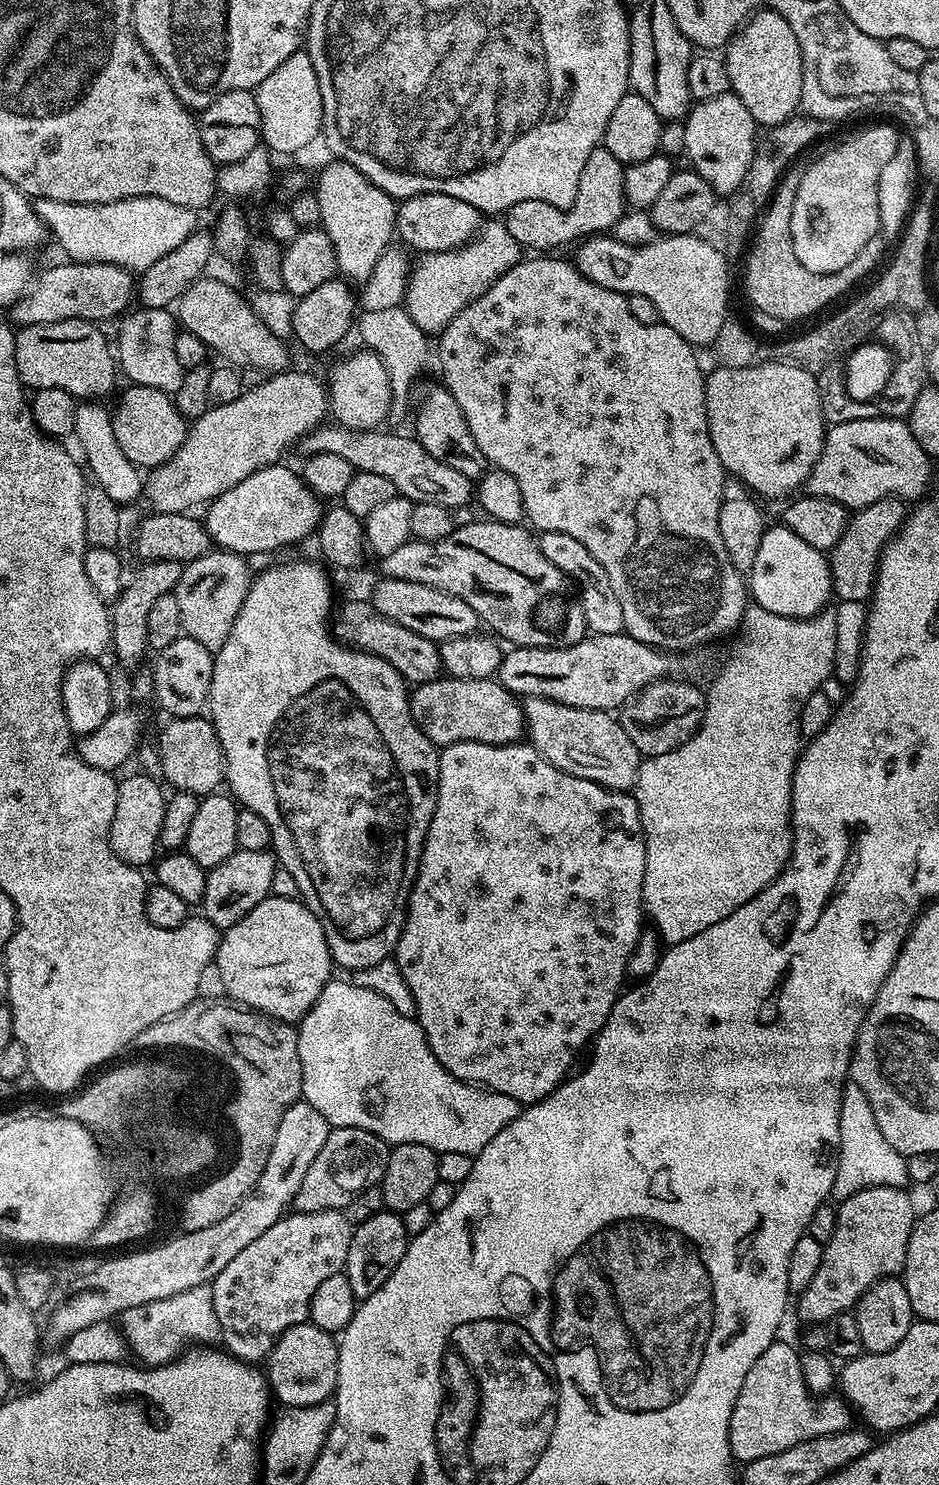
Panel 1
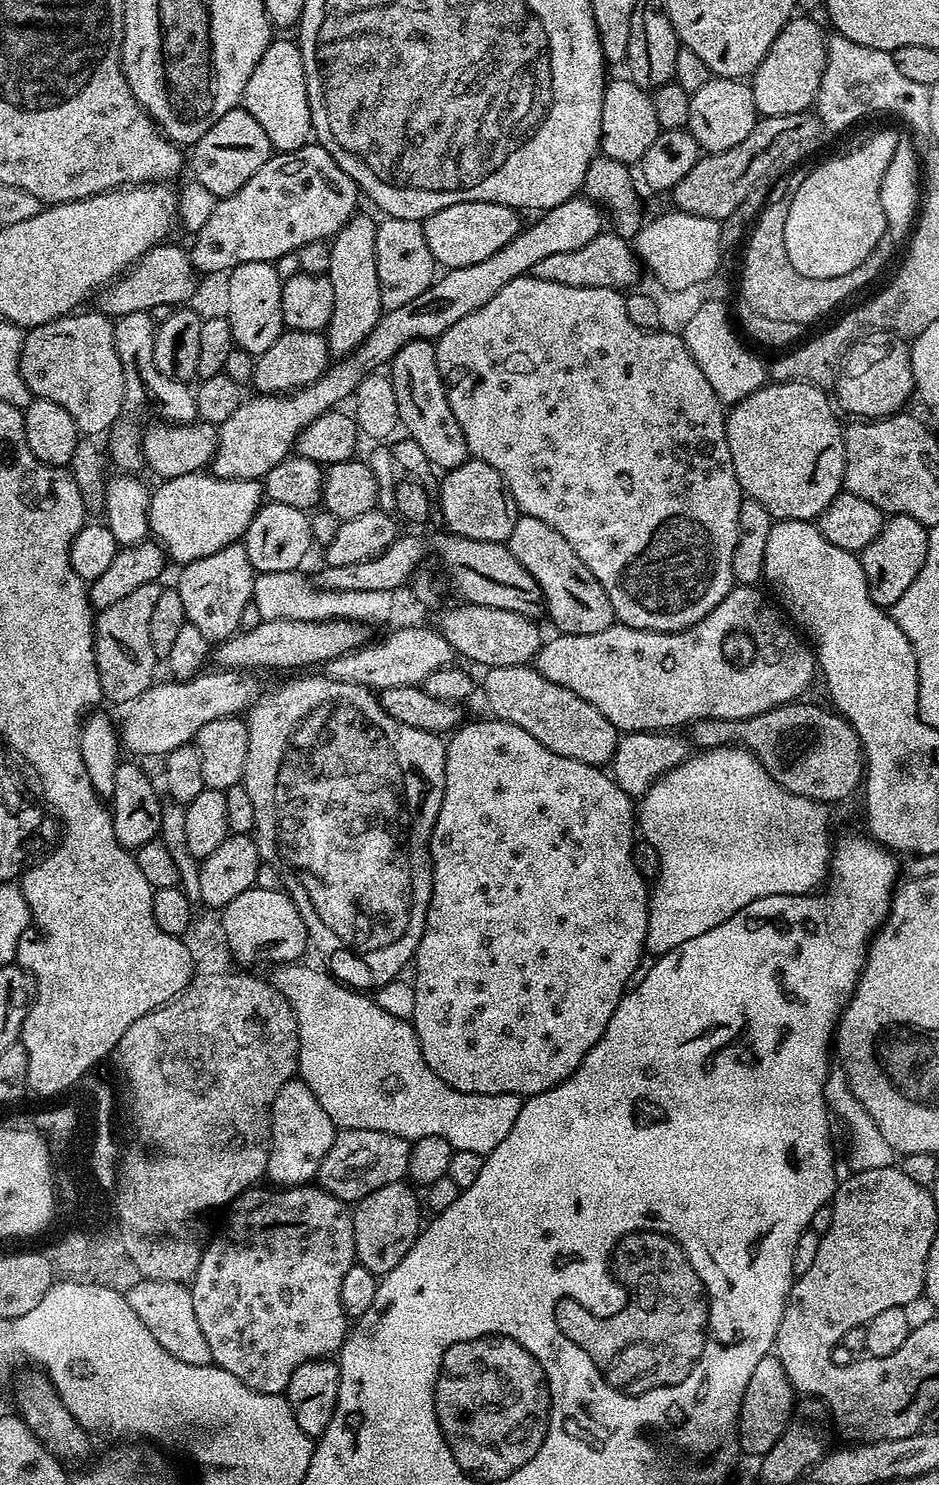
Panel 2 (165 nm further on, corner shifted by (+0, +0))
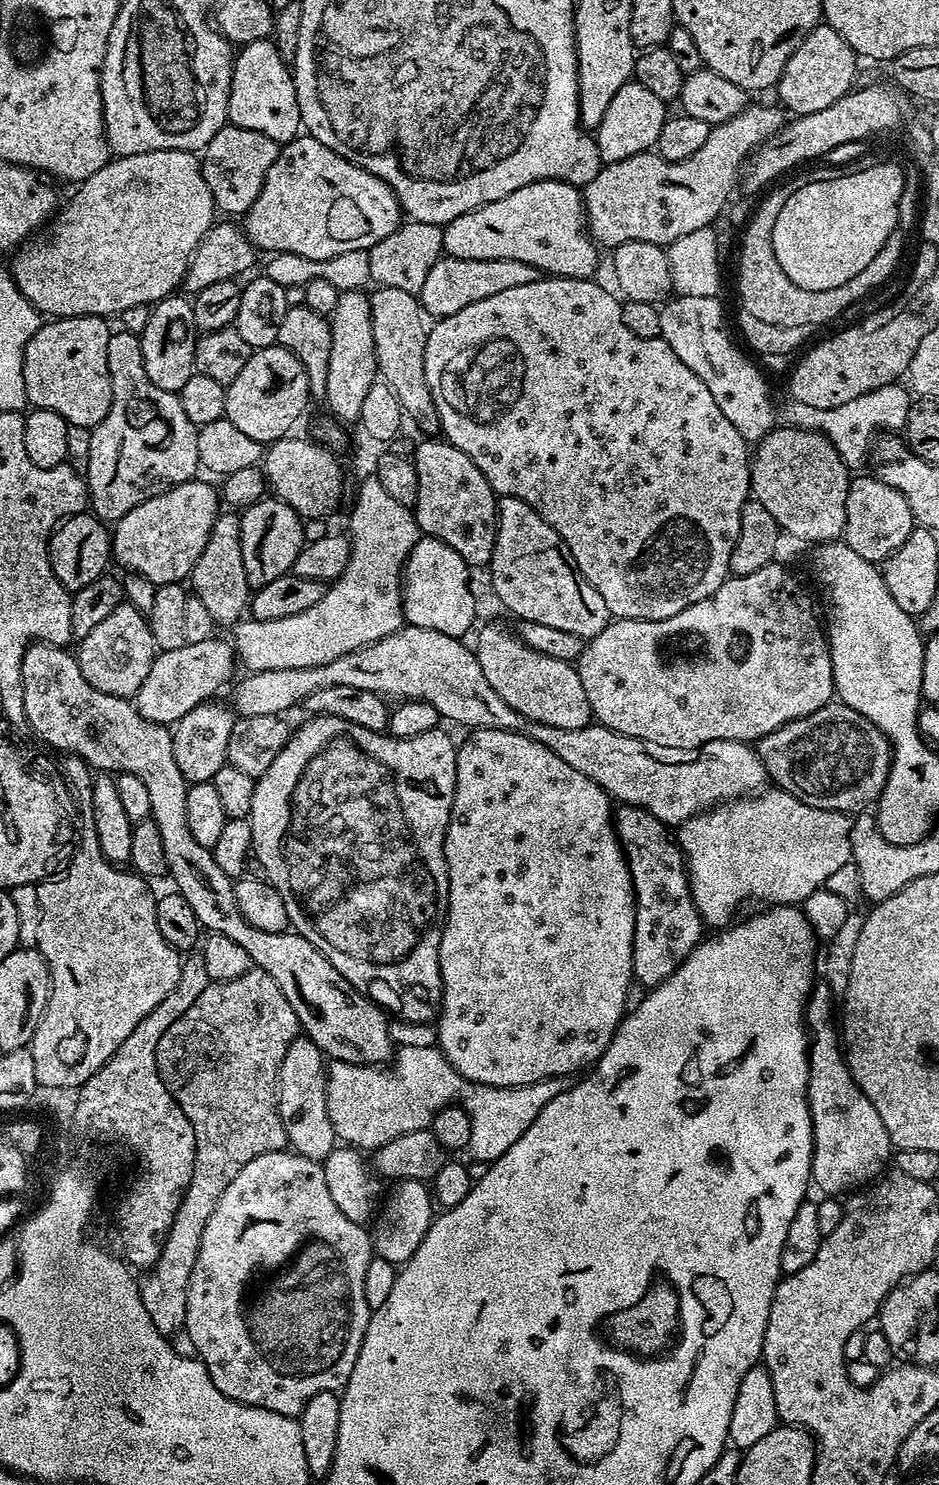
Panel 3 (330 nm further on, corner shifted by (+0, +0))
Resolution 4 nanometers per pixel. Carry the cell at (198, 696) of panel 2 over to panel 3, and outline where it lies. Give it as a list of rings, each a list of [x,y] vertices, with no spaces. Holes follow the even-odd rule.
[[[401,626],[394,634],[350,654],[342,654],[342,658],[334,658],[334,662],[326,662],[326,666],[248,672],[245,680],[231,689],[230,704],[240,716],[280,716],[288,714],[284,712],[295,704],[296,707],[301,705],[310,694],[329,686],[355,686],[385,698],[425,700],[438,710],[441,718],[461,724],[464,730],[510,730],[534,738],[534,742],[542,742],[542,746],[554,750],[562,762],[574,766],[578,774],[586,774],[586,778],[598,782],[613,801],[646,810],[669,826],[685,824],[699,812],[730,800],[747,798],[765,787],[762,762],[742,740],[715,740],[697,748],[675,748],[618,734],[599,722],[578,730],[558,730],[556,726],[527,720],[494,694],[494,686],[486,682],[486,674],[482,674],[482,666],[478,666],[475,651],[464,644],[463,639],[437,630]]]

